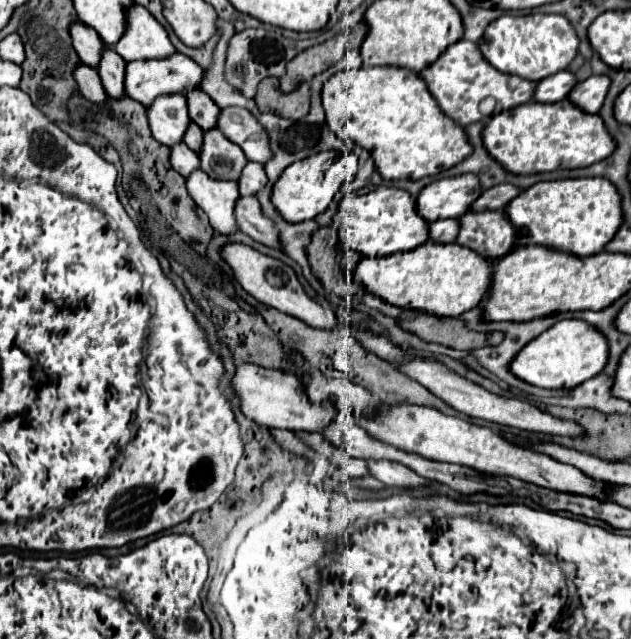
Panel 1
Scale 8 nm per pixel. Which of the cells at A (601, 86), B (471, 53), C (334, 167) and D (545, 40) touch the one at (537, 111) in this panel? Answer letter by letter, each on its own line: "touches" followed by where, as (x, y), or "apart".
A: touches (582, 107)
B: touches (514, 107)
C: apart
D: apart

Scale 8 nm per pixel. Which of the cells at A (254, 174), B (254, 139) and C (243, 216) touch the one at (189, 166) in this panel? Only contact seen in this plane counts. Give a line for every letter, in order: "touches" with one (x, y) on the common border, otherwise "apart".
A: apart
B: apart
C: apart

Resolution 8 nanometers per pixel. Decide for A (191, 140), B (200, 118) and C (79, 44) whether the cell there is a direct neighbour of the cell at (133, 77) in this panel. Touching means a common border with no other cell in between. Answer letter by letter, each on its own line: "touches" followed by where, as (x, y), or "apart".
A: apart
B: touches (191, 91)
C: apart

